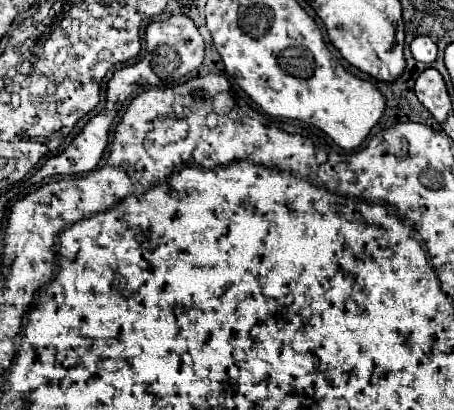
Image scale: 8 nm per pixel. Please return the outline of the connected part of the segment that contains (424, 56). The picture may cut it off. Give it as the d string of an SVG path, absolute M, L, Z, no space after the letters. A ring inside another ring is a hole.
M417 36L411 42L411 54L417 62L431 64L437 58L437 44L429 36Z

